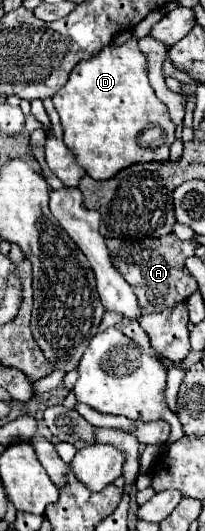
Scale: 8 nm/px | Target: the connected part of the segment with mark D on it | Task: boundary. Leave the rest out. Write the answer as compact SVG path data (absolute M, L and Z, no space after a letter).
M134 39L124 45L108 45L96 57L78 63L72 69L68 83L52 97L52 103L60 115L66 147L92 179L106 181L134 163L168 161L176 125L168 117L168 107L156 97L152 85L148 83L146 57L138 51Z

